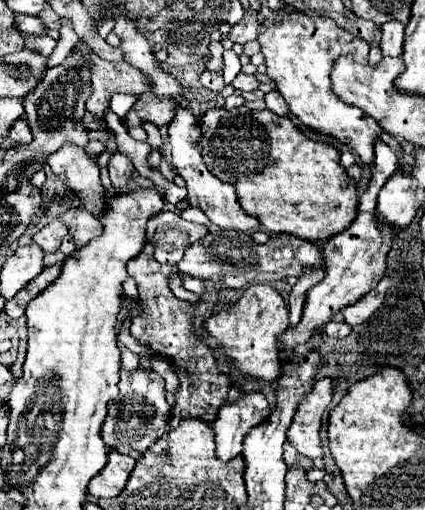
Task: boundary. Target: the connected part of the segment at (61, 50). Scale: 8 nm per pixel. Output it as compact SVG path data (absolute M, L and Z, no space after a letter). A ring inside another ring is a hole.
M60 19L60 39L58 39L58 45L56 45L56 49L54 49L54 53L50 55L50 59L48 59L48 67L52 67L52 65L58 65L58 63L62 63L64 61L64 57L72 51L72 47L78 43L78 35L76 35L76 31L74 31L74 27L72 27L72 21L68 21L68 19Z

